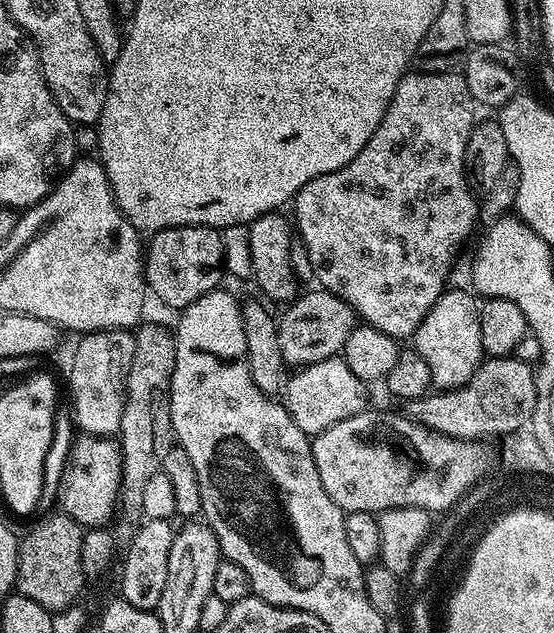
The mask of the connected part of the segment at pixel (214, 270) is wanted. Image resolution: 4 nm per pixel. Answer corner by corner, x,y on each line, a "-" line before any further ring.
184,225
160,229
148,238
143,253
145,284
153,293
174,311
186,309
195,299
207,295
222,284
223,247
221,233
206,225

